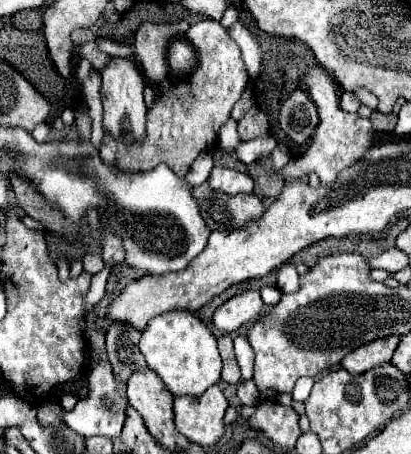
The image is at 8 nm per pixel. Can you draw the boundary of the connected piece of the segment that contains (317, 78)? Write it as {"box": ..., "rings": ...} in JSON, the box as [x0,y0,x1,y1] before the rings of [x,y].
{"box":[283,66,375,186],"rings":[[[317,66],[317,68],[309,70],[309,74],[305,76],[303,82],[305,82],[307,94],[313,98],[313,102],[319,108],[319,120],[321,122],[315,128],[315,136],[311,138],[311,144],[305,150],[305,154],[299,156],[297,160],[291,160],[283,168],[283,176],[285,178],[301,178],[301,176],[307,176],[309,172],[315,172],[323,186],[331,186],[337,180],[337,174],[341,170],[363,160],[367,150],[373,146],[375,130],[373,130],[373,124],[371,124],[371,118],[361,118],[357,114],[349,114],[349,112],[343,112],[339,108],[333,78],[327,74],[325,68]]]}

